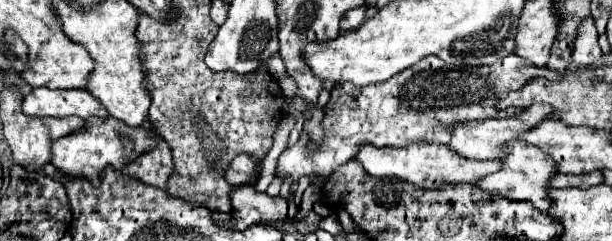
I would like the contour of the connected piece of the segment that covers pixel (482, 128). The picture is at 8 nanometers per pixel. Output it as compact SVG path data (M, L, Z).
M532 105L528 107L522 115L518 117L508 117L508 119L488 119L488 121L468 121L468 123L458 123L452 129L452 141L450 147L460 153L462 157L468 159L500 159L502 157L502 145L520 139L522 133L534 129L540 121L548 119L554 113L554 107L550 105Z

